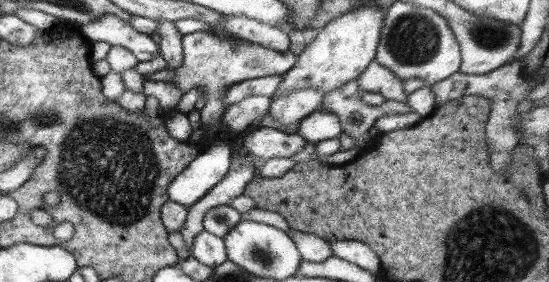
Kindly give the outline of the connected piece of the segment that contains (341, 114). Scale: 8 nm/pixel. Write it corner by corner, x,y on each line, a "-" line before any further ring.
351,80
335,90
325,92
320,106
323,106
323,111
329,110
329,113
338,117
342,133
351,135
351,139
355,139
355,147
361,148
371,141
369,129
379,116
412,111
403,103
393,100
387,100
377,107
365,105
359,96
356,80

